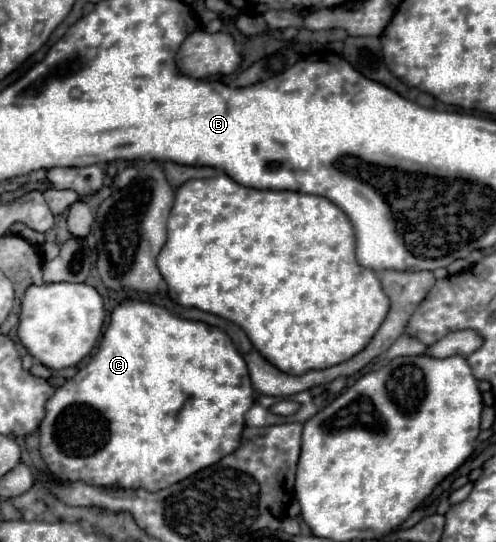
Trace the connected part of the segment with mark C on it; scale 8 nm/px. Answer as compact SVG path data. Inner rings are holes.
M124 301L120 303L112 315L110 325L102 337L102 343L98 347L98 353L90 359L86 367L82 367L72 379L68 379L62 387L56 389L52 399L46 403L46 417L40 425L40 453L48 467L48 471L62 481L68 483L88 483L96 487L120 487L120 489L146 489L146 491L162 491L178 481L184 481L186 477L218 463L222 457L234 453L240 447L242 431L244 431L244 415L254 405L254 387L248 377L246 363L242 355L236 351L232 339L226 331L206 325L202 321L188 321L182 319L170 311L166 311L160 305L146 303L146 301Z

